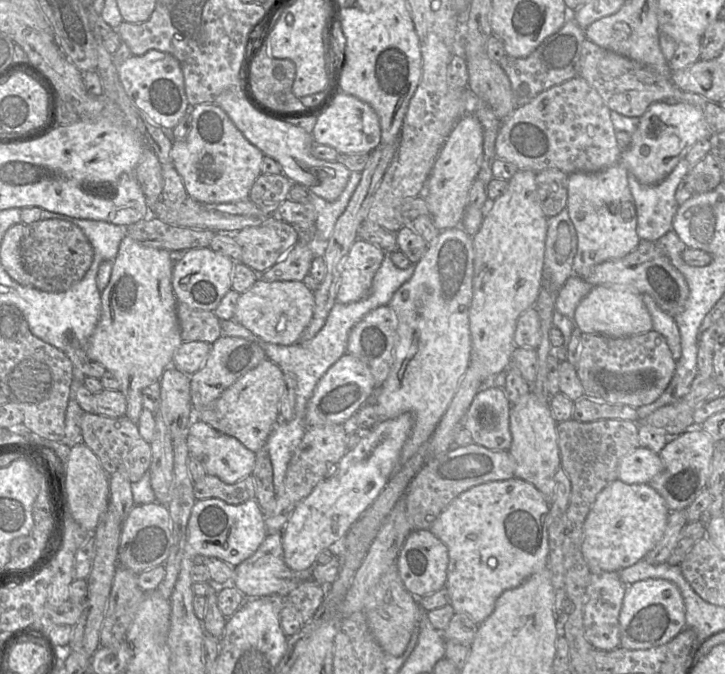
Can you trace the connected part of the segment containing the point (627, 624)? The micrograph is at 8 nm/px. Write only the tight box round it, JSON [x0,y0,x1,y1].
[619,578,685,650]

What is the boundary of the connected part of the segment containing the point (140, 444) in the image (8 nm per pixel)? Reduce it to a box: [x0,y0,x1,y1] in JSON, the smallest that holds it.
[80,412,152,483]

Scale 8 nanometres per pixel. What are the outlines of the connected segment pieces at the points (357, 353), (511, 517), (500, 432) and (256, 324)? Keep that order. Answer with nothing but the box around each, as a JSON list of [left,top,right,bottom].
[[347,305,397,387],[429,477,550,624],[463,386,512,451],[233,278,313,346]]

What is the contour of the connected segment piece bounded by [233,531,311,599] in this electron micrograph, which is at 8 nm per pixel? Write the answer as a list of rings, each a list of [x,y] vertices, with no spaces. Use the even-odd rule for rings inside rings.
[[[282,531],[266,535],[256,552],[234,567],[233,584],[242,594],[250,598],[277,595],[286,598],[303,580],[311,578],[311,572],[295,573],[284,561]]]

